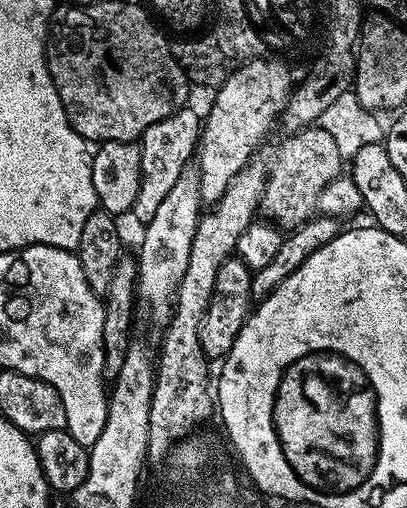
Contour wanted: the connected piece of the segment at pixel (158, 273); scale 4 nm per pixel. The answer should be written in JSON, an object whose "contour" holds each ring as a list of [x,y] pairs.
{"contour":[[[187,166],[184,174],[180,174],[176,186],[172,186],[172,190],[164,197],[164,203],[156,210],[156,218],[152,218],[152,222],[148,222],[141,229],[142,245],[138,248],[138,256],[136,255],[136,296],[140,308],[146,311],[147,318],[158,330],[165,329],[174,313],[178,287],[184,278],[184,270],[188,270],[192,238],[196,238],[203,206],[197,167]]]}

